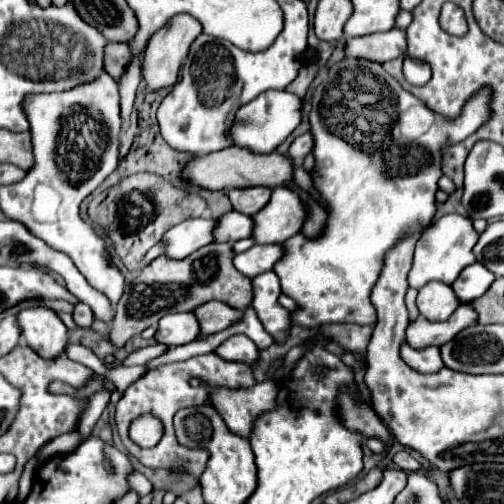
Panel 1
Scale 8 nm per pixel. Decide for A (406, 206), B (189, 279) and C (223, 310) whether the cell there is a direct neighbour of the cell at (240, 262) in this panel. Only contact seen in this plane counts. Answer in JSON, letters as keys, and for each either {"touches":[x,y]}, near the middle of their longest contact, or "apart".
{"A":{"touches":[279,258]},"B":{"touches":[239,270]},"C":"apart"}

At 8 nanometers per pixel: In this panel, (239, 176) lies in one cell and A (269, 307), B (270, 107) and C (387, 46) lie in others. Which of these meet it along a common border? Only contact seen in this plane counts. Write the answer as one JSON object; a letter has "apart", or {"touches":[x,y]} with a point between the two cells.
{"A":"apart","B":{"touches":[253,152]},"C":"apart"}

